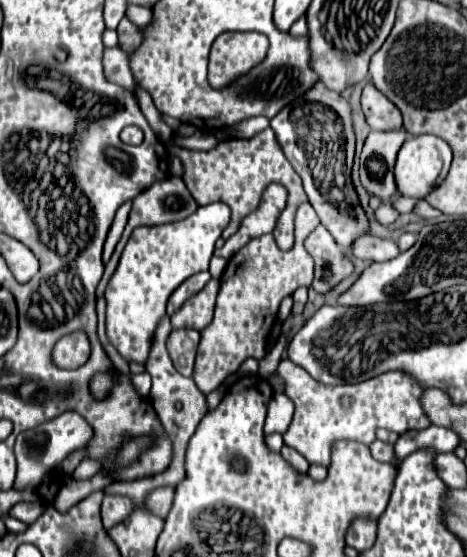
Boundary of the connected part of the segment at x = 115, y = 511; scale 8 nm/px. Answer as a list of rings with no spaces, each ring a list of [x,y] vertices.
[[[104,496],[102,502],[102,522],[106,528],[122,522],[132,510],[132,504],[126,496]]]

